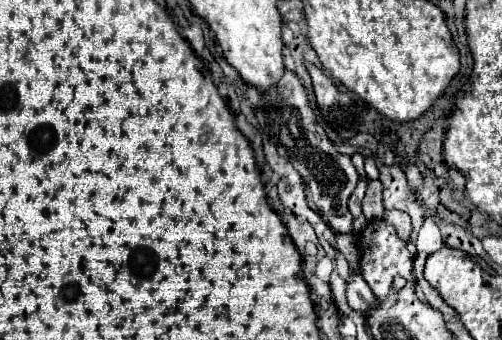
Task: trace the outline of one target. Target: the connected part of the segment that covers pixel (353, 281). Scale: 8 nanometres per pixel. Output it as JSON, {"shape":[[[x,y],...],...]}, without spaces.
{"shape":[[[350,270],[348,278],[346,278],[346,298],[348,298],[348,304],[350,308],[362,312],[362,314],[368,314],[370,308],[378,306],[378,302],[374,300],[374,294],[370,292],[368,284],[364,282],[362,274],[358,270]]]}

